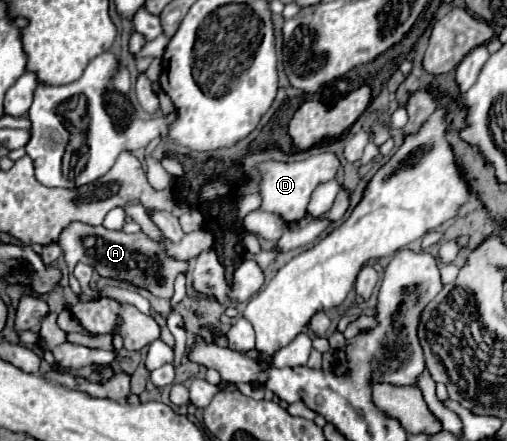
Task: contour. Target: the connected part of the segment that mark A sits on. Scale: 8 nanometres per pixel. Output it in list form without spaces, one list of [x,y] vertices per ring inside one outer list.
[[[74,221],[74,225],[68,225],[66,229],[62,229],[62,233],[58,237],[58,245],[62,249],[68,269],[74,269],[76,263],[88,263],[100,273],[100,277],[128,281],[132,285],[148,289],[156,297],[164,297],[164,299],[172,297],[176,275],[188,271],[188,261],[170,259],[160,249],[158,241],[152,241],[142,231],[128,235],[122,231],[110,231],[102,225],[86,225],[86,223]]]

